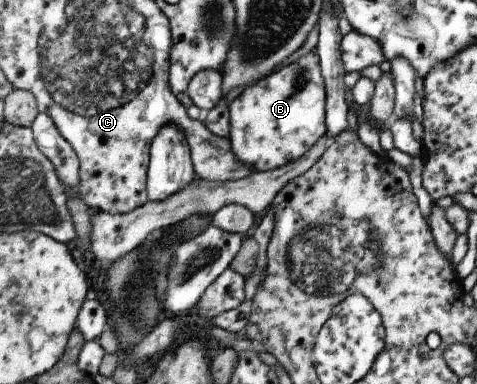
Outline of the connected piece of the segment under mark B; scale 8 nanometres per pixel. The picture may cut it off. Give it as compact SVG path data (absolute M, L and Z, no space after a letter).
M311 50L281 70L259 79L256 84L246 86L239 96L229 102L228 140L231 142L235 158L245 166L251 166L254 172L263 172L281 168L283 164L293 162L307 154L311 146L326 134L326 102L327 94L321 74L320 58L315 50Z

